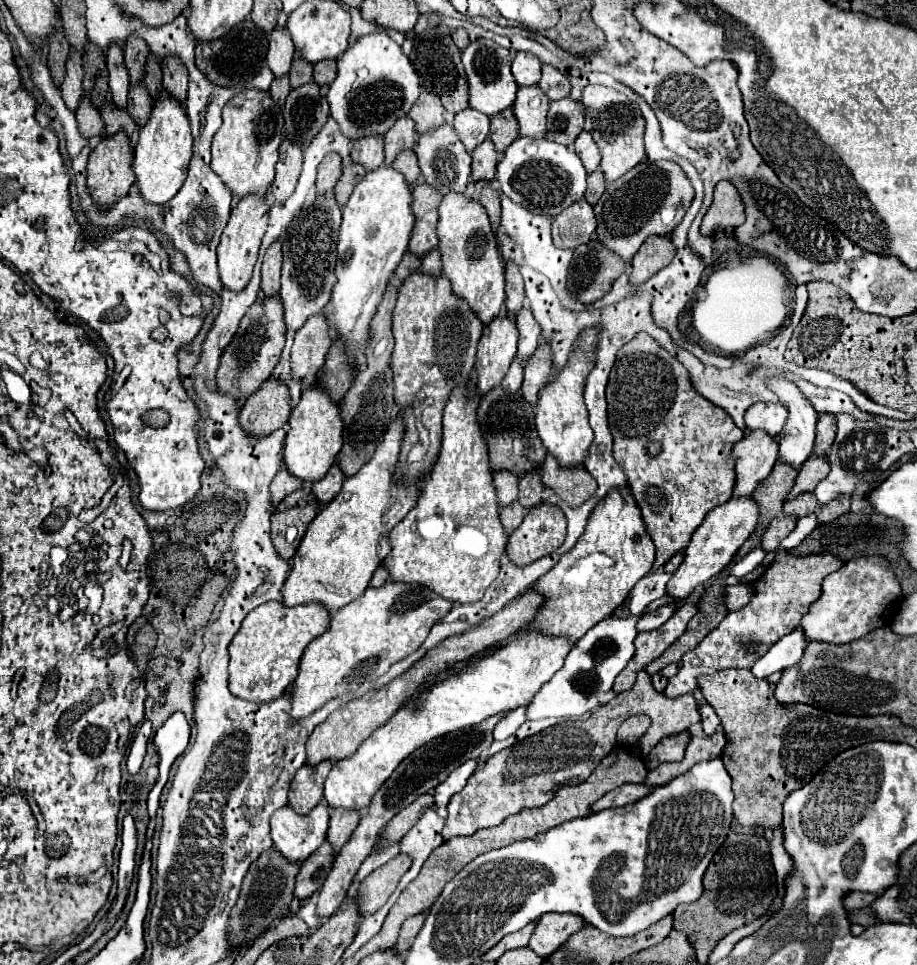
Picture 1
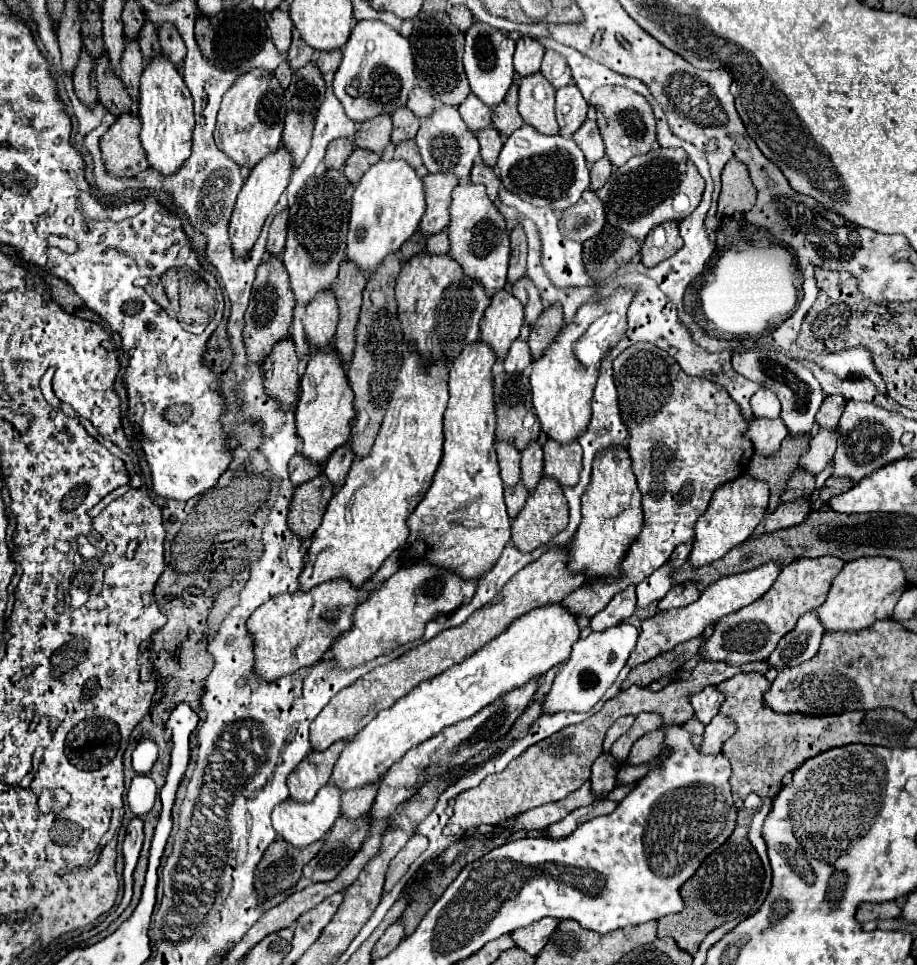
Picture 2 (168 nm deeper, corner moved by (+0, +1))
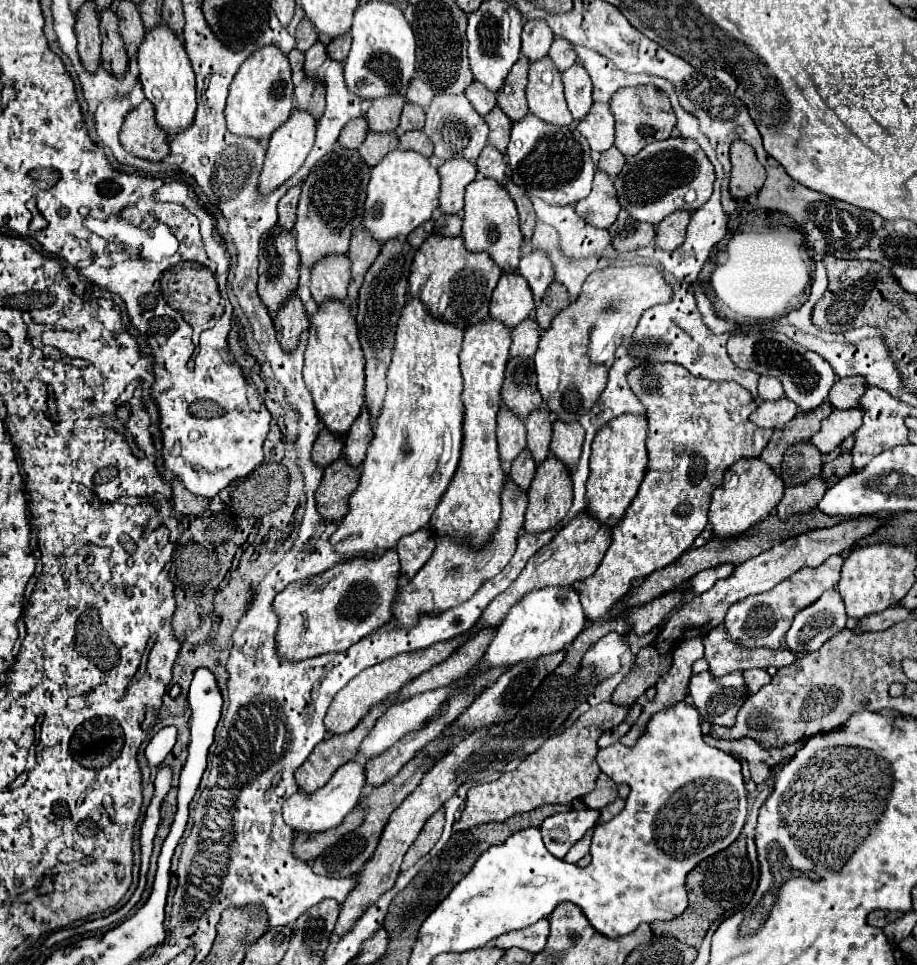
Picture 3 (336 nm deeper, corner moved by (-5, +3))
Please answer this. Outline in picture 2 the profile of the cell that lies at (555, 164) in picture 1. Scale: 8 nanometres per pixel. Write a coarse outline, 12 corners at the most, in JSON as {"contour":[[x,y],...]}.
{"contour":[[528,124],[496,166],[506,190],[566,210],[590,184],[572,138]]}

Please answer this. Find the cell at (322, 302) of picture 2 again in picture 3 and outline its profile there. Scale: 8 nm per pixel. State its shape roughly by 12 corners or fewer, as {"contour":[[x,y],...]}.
{"contour":[[347,256],[323,258],[311,274],[317,304],[343,302],[349,284]]}

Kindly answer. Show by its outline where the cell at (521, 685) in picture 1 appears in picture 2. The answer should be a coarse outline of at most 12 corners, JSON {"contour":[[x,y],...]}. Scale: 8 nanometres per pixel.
{"contour":[[546,604],[418,684],[342,750],[334,784],[410,748],[564,662],[576,616]]}

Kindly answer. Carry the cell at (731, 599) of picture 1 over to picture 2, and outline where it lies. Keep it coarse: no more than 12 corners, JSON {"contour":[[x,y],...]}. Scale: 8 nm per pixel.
{"contour":[[768,562],[644,620],[628,666],[698,638],[756,602],[782,570]]}

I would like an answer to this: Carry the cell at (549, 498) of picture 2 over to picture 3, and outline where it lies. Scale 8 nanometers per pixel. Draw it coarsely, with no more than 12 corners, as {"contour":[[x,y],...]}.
{"contour":[[549,454],[537,466],[523,530],[555,528],[573,500],[571,472]]}

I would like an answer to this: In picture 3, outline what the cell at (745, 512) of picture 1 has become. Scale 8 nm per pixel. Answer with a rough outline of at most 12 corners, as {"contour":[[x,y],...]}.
{"contour":[[759,458],[737,460],[715,488],[713,538],[743,534],[783,498]]}

